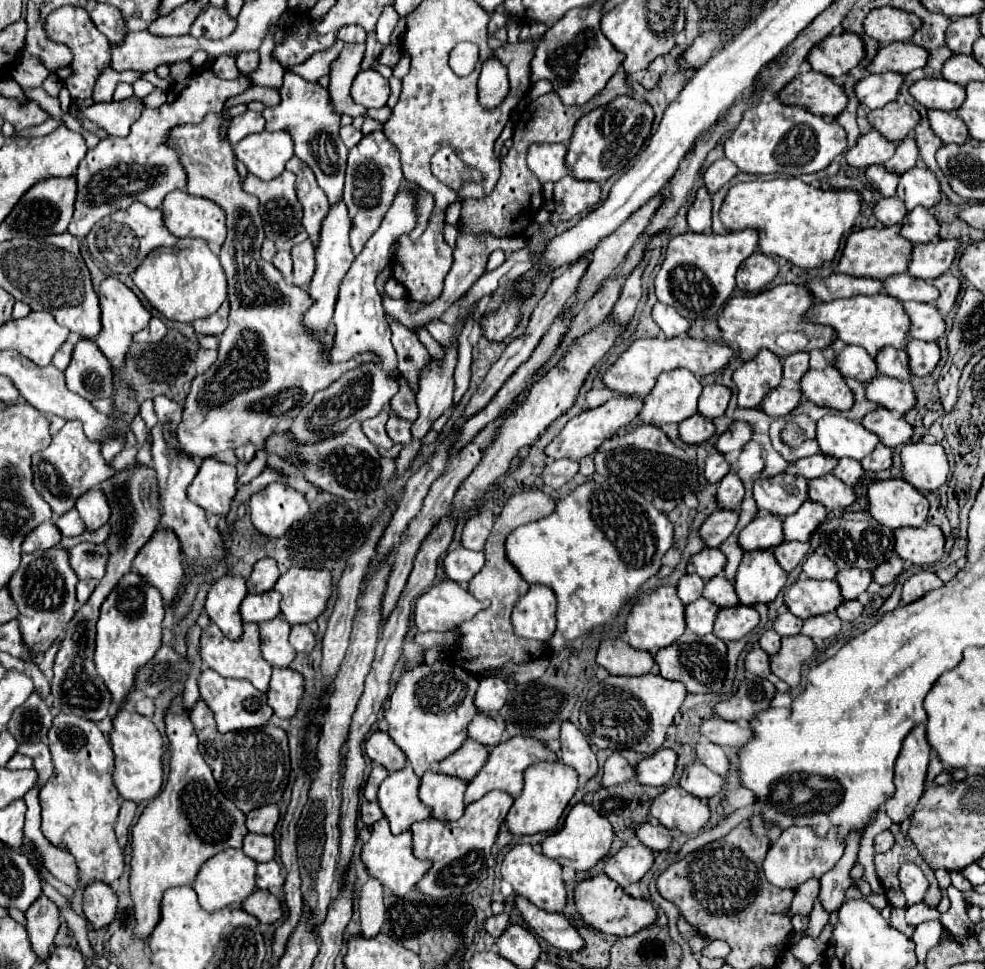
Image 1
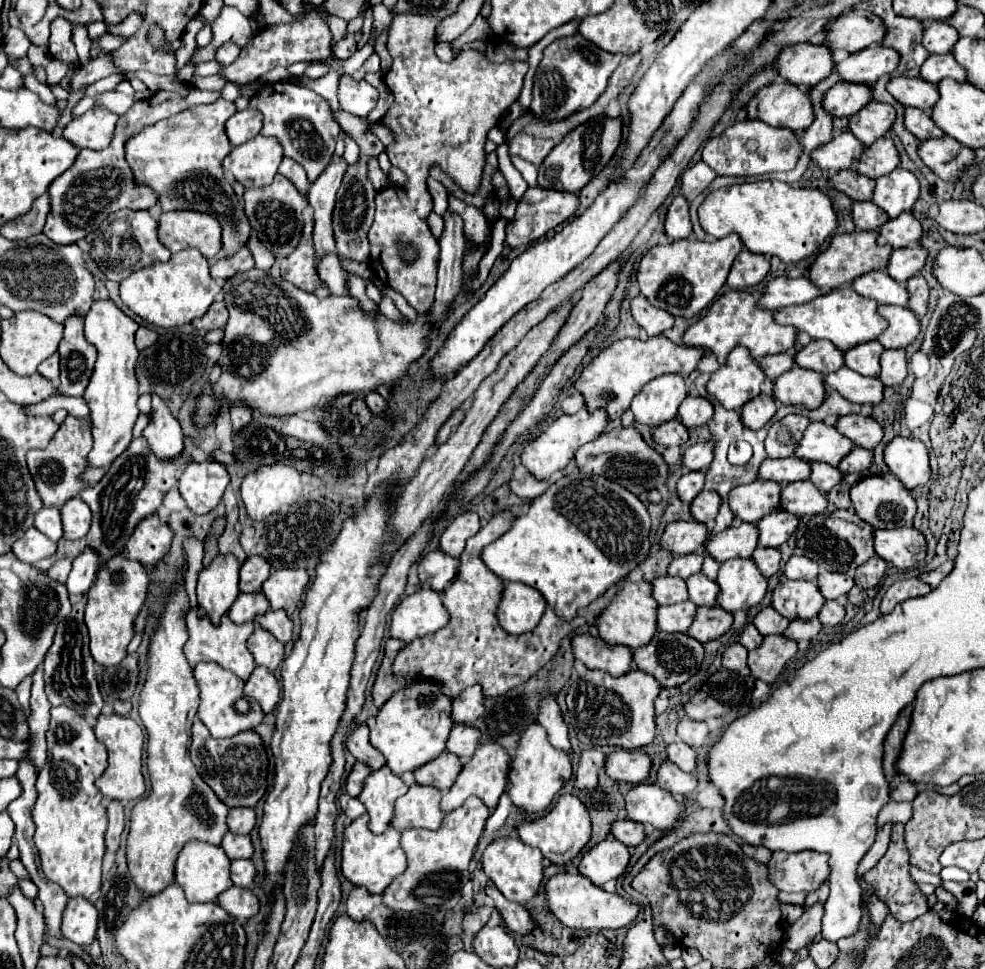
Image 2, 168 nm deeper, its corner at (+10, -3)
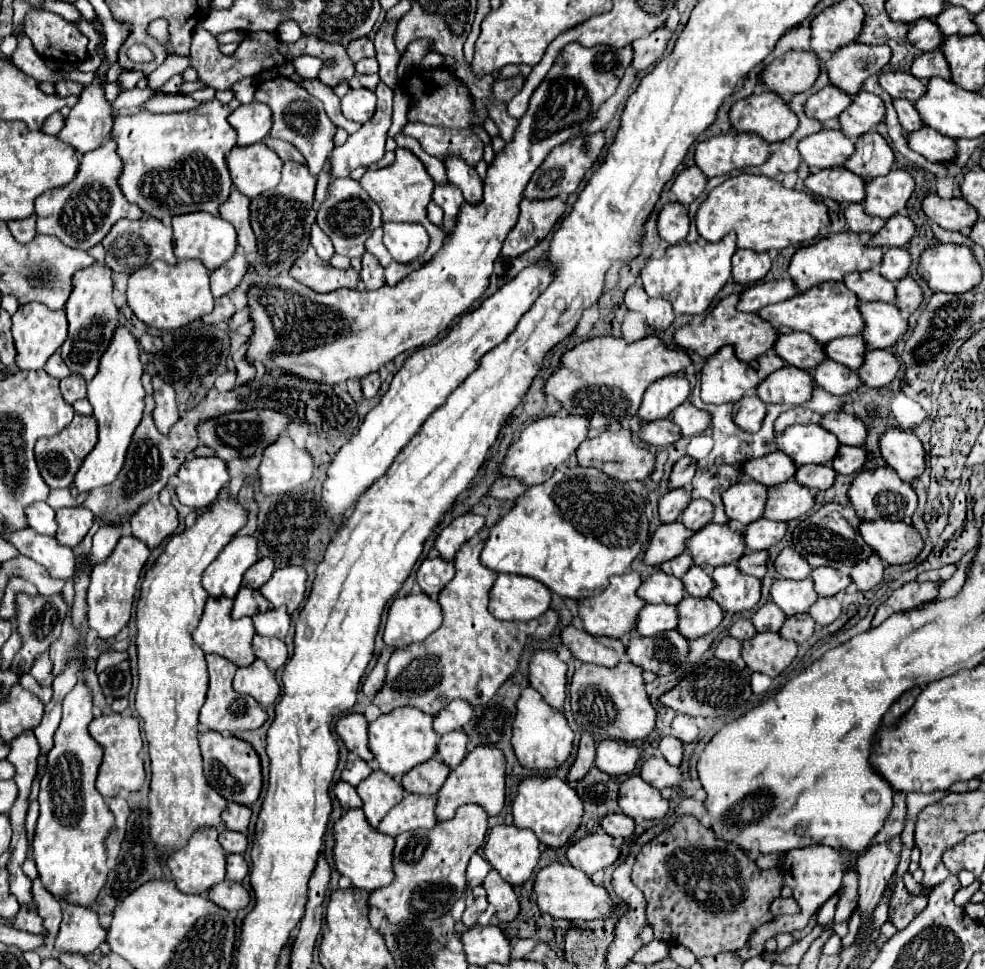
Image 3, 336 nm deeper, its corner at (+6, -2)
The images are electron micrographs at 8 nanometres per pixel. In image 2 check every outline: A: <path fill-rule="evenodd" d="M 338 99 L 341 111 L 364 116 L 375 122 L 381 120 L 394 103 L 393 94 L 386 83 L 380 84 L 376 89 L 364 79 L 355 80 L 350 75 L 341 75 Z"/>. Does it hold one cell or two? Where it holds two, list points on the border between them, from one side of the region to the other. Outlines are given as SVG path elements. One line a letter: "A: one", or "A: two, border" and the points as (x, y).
A: two, border (377, 89), (377, 101), (367, 114), (367, 117)

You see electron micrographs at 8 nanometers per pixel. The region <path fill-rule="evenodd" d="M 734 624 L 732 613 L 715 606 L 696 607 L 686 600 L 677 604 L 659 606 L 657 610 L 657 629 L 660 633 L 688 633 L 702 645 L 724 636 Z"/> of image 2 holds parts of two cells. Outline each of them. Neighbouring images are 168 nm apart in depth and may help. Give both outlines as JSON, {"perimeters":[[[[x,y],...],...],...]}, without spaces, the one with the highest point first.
{"perimeters":[[[[691,600],[659,606],[657,610],[657,629],[660,633],[688,633],[693,619],[696,619],[696,604]]],[[[715,606],[713,608],[697,607],[696,619],[689,627],[688,636],[695,638],[702,645],[724,636],[734,624],[732,613]]]]}

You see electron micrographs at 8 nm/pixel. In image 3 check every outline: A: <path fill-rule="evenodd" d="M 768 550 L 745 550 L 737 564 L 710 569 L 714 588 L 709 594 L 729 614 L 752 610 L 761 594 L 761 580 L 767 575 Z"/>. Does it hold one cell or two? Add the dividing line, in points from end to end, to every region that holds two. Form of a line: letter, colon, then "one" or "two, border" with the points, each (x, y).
A: two, border (737, 564), (737, 568), (741, 572), (761, 579)

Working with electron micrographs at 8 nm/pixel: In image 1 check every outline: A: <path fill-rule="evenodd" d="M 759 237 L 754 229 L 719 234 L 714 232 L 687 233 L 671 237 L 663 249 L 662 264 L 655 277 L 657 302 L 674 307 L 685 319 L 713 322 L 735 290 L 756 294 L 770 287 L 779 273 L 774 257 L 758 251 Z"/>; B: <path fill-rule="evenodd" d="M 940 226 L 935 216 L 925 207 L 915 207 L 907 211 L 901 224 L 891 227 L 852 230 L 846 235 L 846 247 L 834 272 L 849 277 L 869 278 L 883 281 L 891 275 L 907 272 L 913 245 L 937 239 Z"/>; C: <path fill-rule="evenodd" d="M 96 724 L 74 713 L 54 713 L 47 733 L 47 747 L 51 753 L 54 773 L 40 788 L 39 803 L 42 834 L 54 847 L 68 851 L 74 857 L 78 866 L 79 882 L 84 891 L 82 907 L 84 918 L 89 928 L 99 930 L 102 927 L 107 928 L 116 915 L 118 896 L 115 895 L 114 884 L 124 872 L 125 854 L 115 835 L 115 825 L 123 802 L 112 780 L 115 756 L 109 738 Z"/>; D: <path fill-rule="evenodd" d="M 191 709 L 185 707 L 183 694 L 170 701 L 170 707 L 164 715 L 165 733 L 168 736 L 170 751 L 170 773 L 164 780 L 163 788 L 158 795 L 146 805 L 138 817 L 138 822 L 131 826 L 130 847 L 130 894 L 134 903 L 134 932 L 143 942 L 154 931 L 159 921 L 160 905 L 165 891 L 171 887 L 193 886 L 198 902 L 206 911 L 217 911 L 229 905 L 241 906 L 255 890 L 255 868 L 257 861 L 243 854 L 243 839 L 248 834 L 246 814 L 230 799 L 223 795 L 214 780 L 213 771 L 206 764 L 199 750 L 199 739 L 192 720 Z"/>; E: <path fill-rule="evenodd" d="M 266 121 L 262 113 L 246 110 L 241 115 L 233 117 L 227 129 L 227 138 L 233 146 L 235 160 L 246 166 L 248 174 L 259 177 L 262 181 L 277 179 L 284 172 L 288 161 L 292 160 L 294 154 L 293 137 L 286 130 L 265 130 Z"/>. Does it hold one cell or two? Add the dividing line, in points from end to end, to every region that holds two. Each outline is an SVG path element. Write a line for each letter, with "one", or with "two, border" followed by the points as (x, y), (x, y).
A: two, border (757, 251), (751, 254), (737, 268), (734, 275), (736, 286)
B: two, border (901, 224), (898, 228), (898, 233), (912, 245)
C: two, border (113, 885), (102, 881), (94, 881), (83, 888)
D: two, border (240, 848), (229, 847), (222, 849), (207, 858), (198, 867), (192, 882), (193, 885)
E: two, border (264, 130), (251, 132), (233, 146)

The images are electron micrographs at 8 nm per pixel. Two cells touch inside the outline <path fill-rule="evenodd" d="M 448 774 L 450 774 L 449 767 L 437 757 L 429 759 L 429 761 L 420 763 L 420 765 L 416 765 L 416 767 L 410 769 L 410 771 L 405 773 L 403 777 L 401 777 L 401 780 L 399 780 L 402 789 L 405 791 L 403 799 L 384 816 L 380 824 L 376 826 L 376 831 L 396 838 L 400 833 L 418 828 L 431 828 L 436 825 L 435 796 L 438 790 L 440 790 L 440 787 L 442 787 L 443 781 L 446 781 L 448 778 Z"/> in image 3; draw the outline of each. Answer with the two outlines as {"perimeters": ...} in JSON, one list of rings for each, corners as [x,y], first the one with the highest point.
{"perimeters":[[[[435,757],[410,769],[399,782],[405,794],[435,797],[443,781],[448,778],[448,774],[450,774],[449,767]]],[[[407,793],[400,803],[388,812],[376,831],[396,838],[400,833],[405,833],[418,828],[431,828],[436,825],[435,797],[424,797]]]]}

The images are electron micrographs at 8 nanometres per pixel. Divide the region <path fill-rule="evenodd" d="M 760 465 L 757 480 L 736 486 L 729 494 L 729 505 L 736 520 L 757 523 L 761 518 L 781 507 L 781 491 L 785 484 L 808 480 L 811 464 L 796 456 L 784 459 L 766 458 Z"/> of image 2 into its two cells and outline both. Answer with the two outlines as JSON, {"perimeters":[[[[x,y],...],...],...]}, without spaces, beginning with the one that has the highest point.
{"perimeters":[[[[796,456],[784,459],[766,458],[761,464],[757,478],[779,482],[781,487],[792,482],[808,480],[811,474],[811,464]]],[[[757,478],[749,484],[736,486],[729,494],[729,505],[736,520],[757,523],[761,518],[781,507],[782,487],[779,482]]]]}

